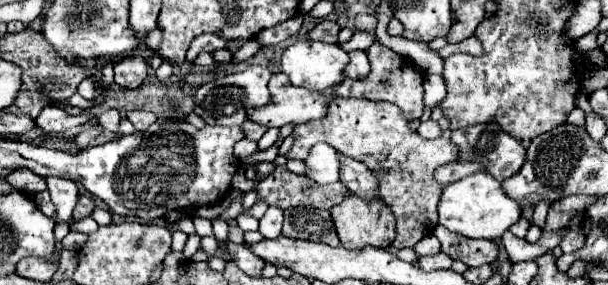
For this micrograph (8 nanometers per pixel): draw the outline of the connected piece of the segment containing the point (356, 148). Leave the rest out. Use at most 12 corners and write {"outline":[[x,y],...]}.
{"outline":[[337,98],[295,126],[363,162],[397,218],[395,250],[437,226],[435,170],[459,146],[421,138],[395,104]]}

